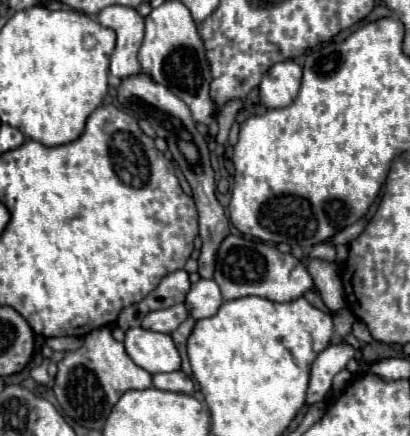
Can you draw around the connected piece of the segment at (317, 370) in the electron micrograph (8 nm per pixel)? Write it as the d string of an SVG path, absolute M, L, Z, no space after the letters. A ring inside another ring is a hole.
M332 342L312 364L310 372L310 384L306 392L306 404L316 404L332 388L332 378L344 370L346 362L354 356L354 348L350 344L338 344Z

